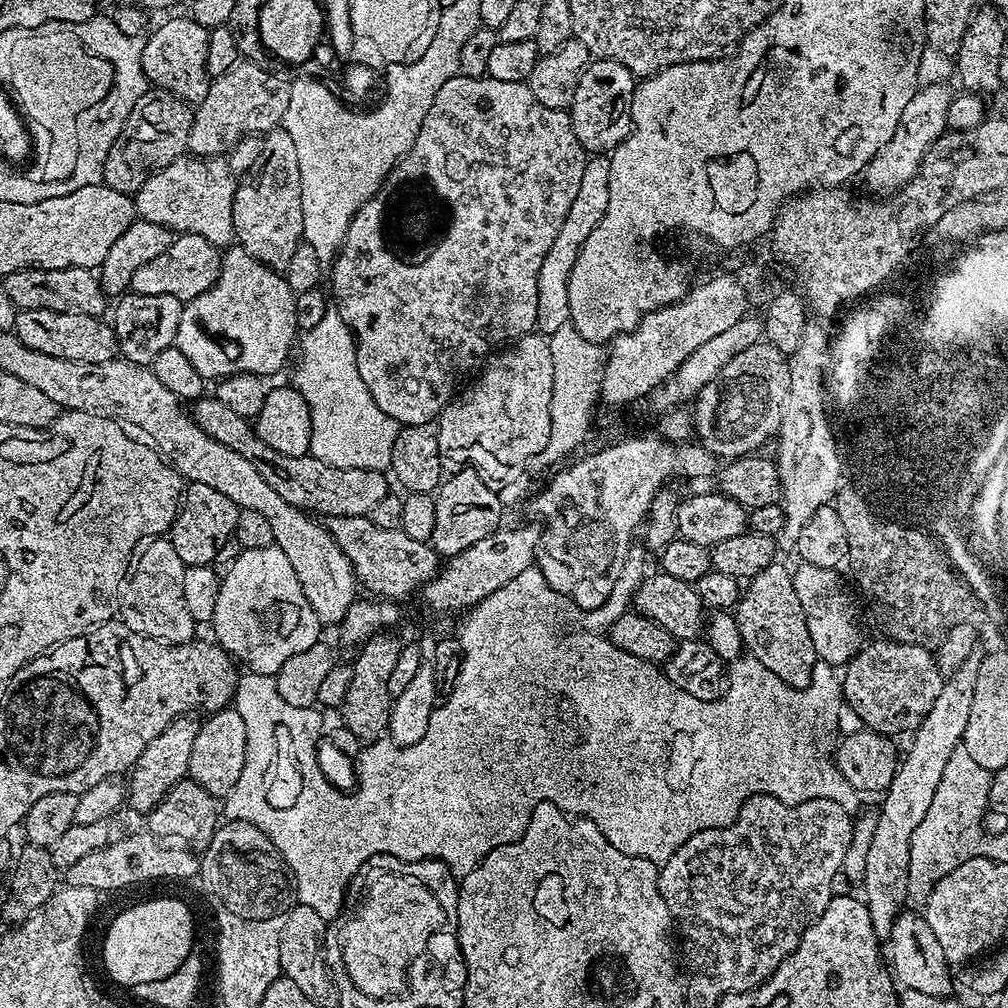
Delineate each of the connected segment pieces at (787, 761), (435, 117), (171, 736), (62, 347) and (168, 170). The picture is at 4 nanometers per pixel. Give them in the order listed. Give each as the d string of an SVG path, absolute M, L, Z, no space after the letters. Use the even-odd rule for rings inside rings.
M514 578L506 582L504 590L494 590L475 608L467 613L464 625L458 635L458 655L460 657L460 669L456 675L456 681L447 689L445 698L437 703L436 709L430 714L430 720L426 726L426 734L418 738L418 742L403 746L396 744L391 738L377 738L365 743L355 763L360 763L360 769L356 776L360 779L360 789L347 796L339 792L330 781L324 777L324 772L316 768L316 756L312 753L312 740L308 737L308 727L312 724L312 708L299 708L290 706L290 702L282 699L278 694L275 676L258 674L245 671L236 682L236 699L234 707L238 714L242 714L242 722L246 724L246 762L242 766L242 774L238 774L238 782L229 790L222 800L222 812L228 820L245 820L256 824L258 830L262 830L274 842L274 846L280 852L284 860L284 866L290 873L290 879L294 885L294 896L297 901L318 914L326 922L340 912L340 902L343 900L344 887L352 880L352 875L361 867L367 865L369 858L374 854L387 854L393 861L407 862L409 860L422 860L431 858L440 860L452 871L452 875L462 878L474 870L474 866L480 864L480 860L490 850L498 846L506 846L517 840L526 830L530 822L530 814L534 806L545 800L574 816L585 816L592 820L598 830L617 850L622 854L630 854L638 858L646 858L657 866L665 864L674 854L674 850L682 842L689 840L696 832L707 828L724 828L726 824L733 824L740 812L744 801L753 794L767 794L777 796L784 804L801 804L807 800L813 800L819 796L835 797L836 792L851 793L853 788L850 782L846 782L843 772L836 766L834 759L834 741L837 739L836 731L840 728L842 710L836 707L836 700L828 704L826 710L814 710L812 708L812 688L791 688L782 678L778 678L773 670L768 670L762 662L749 654L741 654L736 660L731 661L726 668L726 687L721 695L714 700L694 698L686 690L674 686L664 676L663 671L653 661L630 654L626 650L614 646L611 640L597 642L592 636L580 636L570 630L562 630L558 623L558 617L554 614L554 598L550 590L533 589L528 578ZM268 724L276 724L284 736L280 736L280 744L284 748L292 748L292 752L284 752L284 756L292 756L288 764L296 764L296 777L298 787L296 789L296 804L288 808L288 812L268 812L268 808L256 808L256 788L264 788L264 776L260 776L260 732L268 732Z
M457 74L440 87L438 94L434 94L434 102L426 118L422 118L422 126L412 149L397 160L380 188L356 211L344 235L340 252L330 264L330 296L335 311L340 313L356 338L358 374L362 374L362 382L366 382L366 390L370 390L374 402L378 402L378 410L382 410L382 414L394 418L400 426L433 423L453 399L457 391L456 379L463 372L470 371L476 363L479 365L493 350L529 335L537 327L539 271L578 193L585 161L586 153L574 134L571 115L558 108L542 106L542 102L530 94L527 83L498 82L487 75Z
M180 716L146 746L130 769L132 778L126 782L126 800L129 805L132 803L134 811L141 814L151 812L173 786L185 779L191 747L194 746L195 735L199 729L200 723L197 717Z
M43 308L20 310L15 313L16 337L22 346L38 350L38 354L50 354L50 358L62 358L66 362L110 362L117 359L116 332L107 319L90 314L74 314Z
M185 154L146 178L144 185L134 193L136 214L141 220L166 226L174 234L189 232L206 238L211 244L228 246L236 234L232 211L237 183L227 159Z

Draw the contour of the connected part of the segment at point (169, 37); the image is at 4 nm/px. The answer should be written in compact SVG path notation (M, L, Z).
M188 14L172 16L169 20L162 21L156 29L154 28L147 33L140 50L144 79L149 85L164 88L167 92L187 100L193 106L200 104L202 98L206 98L210 83L206 70L208 29Z

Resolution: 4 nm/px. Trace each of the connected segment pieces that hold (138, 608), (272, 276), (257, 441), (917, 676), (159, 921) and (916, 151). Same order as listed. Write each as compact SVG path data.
M160 538L155 542L145 543L135 557L134 567L127 581L128 593L125 596L123 593L122 603L118 608L118 619L130 626L130 630L151 640L161 640L164 644L187 644L197 635L198 625L194 618L190 618L190 610L182 591L185 567L182 558L178 558L171 539Z
M229 247L220 257L220 273L214 284L184 304L182 318L178 318L178 334L174 346L182 350L186 358L190 358L198 374L202 374L208 382L219 382L226 376L236 376L240 372L272 378L287 362L288 355L290 360L298 340L294 318L295 301L296 293L290 290L277 269L268 268L244 248Z
M208 394L195 401L190 411L192 419L199 428L206 430L206 434L210 434L210 438L222 442L222 446L230 446L234 454L242 454L242 458L246 458L246 462L251 462L254 470L258 470L258 474L262 474L262 478L270 482L270 487L278 490L278 494L282 494L282 498L290 502L290 506L302 508L305 513L315 513L317 517L321 516L320 518L368 516L381 498L390 495L389 477L383 471L330 466L311 454L306 456L278 454L278 450L266 446L266 442L262 442L262 438L256 436L256 429L250 423L249 417L234 414L234 410L230 410L230 406L222 406L222 402L216 399L215 395Z
M891 638L879 639L873 644L865 643L843 669L843 703L848 708L852 707L853 712L865 723L863 725L871 731L887 736L915 731L922 718L929 713L930 706L934 706L934 698L938 698L938 690L942 690L944 685L944 676L936 664L935 655L925 645L904 644Z
M144 900L112 920L104 936L104 968L116 984L144 984L178 970L194 947L192 912L180 900Z
M941 82L917 87L914 98L910 98L906 110L902 110L902 118L898 118L894 138L890 138L890 142L886 142L886 146L878 150L878 154L874 154L872 161L864 168L862 181L870 191L894 194L916 176L929 146L948 128L948 111L954 95L953 89L948 89L948 86Z

